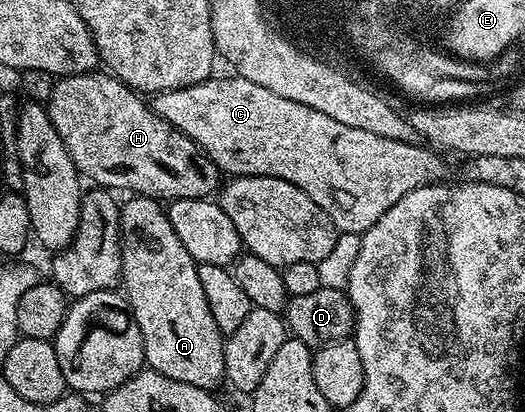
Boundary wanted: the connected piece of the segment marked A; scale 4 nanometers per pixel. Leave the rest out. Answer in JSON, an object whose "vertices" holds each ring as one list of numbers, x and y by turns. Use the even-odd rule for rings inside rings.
{"vertices":[[132,196,127,203,126,201,120,208,120,236,122,245,122,269,123,277,122,284,125,292,125,297,128,301,128,308,134,320,137,321,138,328,141,329,142,341,143,341,143,356,144,362,148,365,148,368,153,371,161,373,163,376,172,377,175,381,182,381,189,385,195,385,197,388,203,388,205,390,214,390,215,385,224,380,224,351,223,345,225,342,222,332,219,330,219,326,213,318,213,313,209,310,209,303,205,298,205,291,201,286,201,279,199,273,198,263,195,262,195,258,182,244,181,239,177,237,176,231,172,227,172,223,169,222,166,215,166,210,162,207,162,204,152,199,150,196]]}

